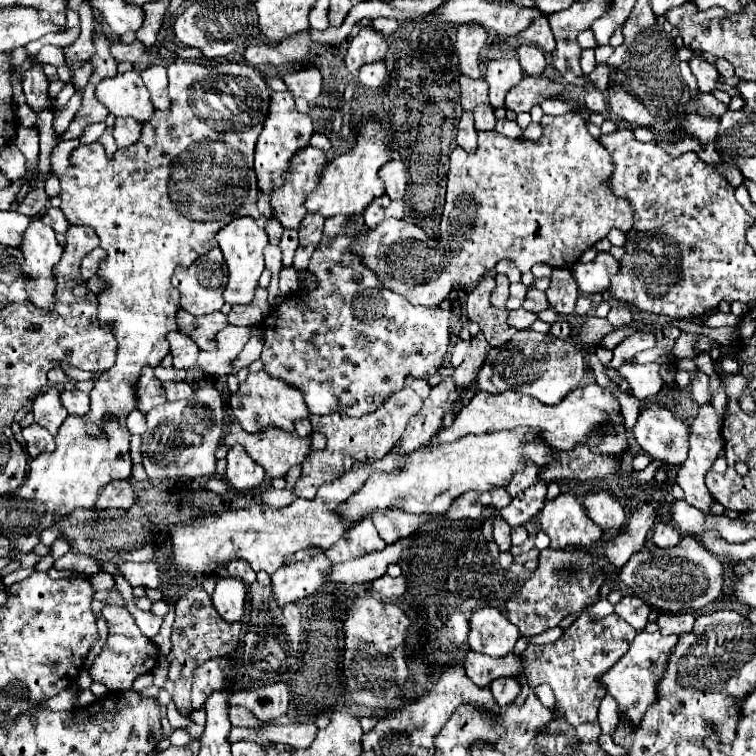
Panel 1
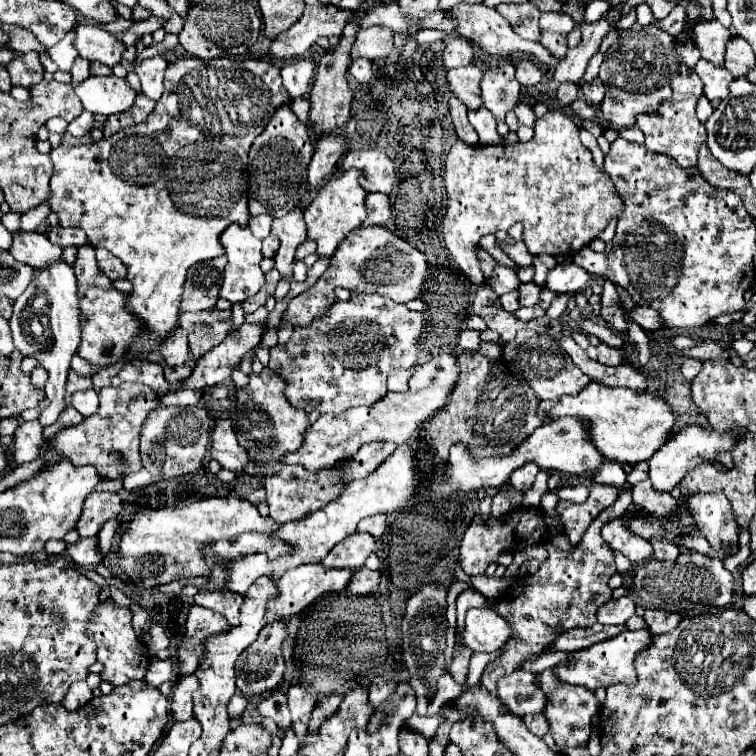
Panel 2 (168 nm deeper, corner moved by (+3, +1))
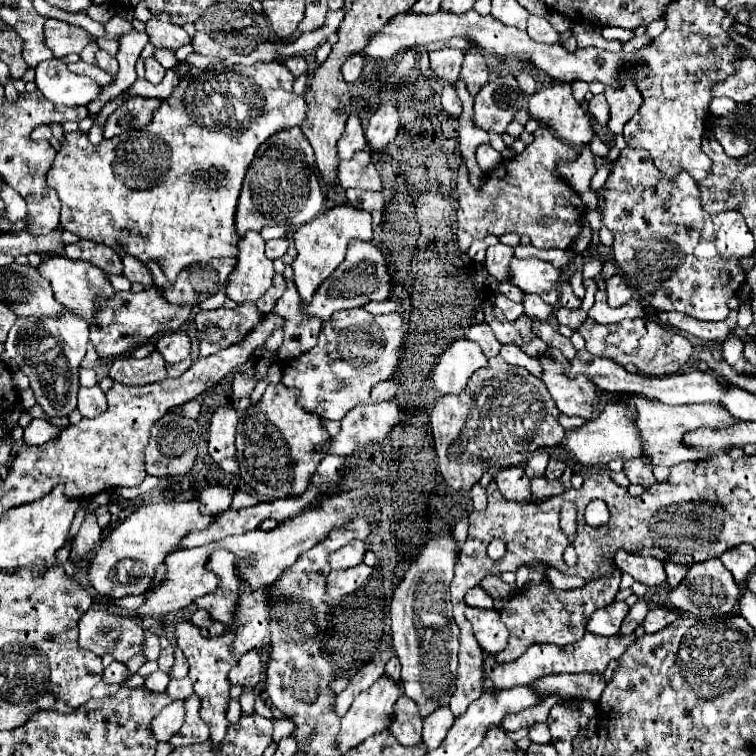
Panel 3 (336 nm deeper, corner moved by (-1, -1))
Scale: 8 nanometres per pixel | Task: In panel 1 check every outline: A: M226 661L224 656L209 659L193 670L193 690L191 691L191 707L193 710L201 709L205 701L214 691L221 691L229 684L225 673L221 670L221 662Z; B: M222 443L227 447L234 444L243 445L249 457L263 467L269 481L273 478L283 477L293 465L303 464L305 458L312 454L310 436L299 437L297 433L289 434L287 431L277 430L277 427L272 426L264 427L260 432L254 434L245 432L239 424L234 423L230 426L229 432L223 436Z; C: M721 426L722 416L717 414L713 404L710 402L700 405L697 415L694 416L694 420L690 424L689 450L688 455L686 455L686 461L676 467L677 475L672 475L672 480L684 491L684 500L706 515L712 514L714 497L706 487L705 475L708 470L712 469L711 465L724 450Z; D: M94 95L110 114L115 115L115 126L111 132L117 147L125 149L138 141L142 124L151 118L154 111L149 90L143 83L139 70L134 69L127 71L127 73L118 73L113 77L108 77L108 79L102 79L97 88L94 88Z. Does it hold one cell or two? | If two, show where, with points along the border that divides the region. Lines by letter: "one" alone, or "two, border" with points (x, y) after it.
A: one
B: one
C: one
D: two, border (115, 118), (117, 116), (129, 116), (141, 124)

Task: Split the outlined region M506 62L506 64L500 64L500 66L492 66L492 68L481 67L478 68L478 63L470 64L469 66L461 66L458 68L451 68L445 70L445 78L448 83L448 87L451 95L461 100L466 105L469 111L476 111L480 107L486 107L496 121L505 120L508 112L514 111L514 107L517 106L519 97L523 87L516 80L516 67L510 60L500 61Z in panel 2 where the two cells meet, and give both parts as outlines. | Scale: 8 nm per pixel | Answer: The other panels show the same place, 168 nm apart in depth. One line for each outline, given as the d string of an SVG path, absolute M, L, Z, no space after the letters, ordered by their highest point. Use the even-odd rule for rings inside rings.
M510 60L500 61L506 64L484 68L483 78L480 82L482 90L482 103L496 121L505 120L508 112L514 111L517 106L523 87L516 80L516 67Z
M478 63L445 70L445 78L451 95L461 100L469 111L483 107L480 82L484 70L478 68Z

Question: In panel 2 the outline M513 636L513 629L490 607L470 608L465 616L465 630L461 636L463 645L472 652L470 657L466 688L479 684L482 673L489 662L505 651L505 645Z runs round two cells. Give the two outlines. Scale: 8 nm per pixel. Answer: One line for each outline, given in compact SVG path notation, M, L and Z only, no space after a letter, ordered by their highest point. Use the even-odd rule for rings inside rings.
M473 607L467 611L461 640L472 653L495 652L505 647L512 636L510 623L495 609Z
M502 647L501 649L490 653L472 653L468 665L469 668L468 676L466 679L466 688L472 688L472 686L479 684L482 673L486 669L485 667L488 666L489 662L494 661L496 658L499 658L499 656L501 656L504 651L505 647Z

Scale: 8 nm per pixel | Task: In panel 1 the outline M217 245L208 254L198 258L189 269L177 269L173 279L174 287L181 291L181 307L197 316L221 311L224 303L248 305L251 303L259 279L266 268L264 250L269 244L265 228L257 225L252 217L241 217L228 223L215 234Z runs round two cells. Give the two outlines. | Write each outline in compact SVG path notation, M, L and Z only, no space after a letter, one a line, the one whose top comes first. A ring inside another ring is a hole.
M241 217L228 223L226 227L215 234L217 245L221 249L228 270L228 283L226 283L223 298L229 305L248 305L251 303L256 289L259 287L259 279L266 268L264 250L269 244L265 228L257 225L252 217Z
M219 246L198 258L189 269L177 269L172 275L174 287L181 291L181 307L197 316L221 311L228 270Z

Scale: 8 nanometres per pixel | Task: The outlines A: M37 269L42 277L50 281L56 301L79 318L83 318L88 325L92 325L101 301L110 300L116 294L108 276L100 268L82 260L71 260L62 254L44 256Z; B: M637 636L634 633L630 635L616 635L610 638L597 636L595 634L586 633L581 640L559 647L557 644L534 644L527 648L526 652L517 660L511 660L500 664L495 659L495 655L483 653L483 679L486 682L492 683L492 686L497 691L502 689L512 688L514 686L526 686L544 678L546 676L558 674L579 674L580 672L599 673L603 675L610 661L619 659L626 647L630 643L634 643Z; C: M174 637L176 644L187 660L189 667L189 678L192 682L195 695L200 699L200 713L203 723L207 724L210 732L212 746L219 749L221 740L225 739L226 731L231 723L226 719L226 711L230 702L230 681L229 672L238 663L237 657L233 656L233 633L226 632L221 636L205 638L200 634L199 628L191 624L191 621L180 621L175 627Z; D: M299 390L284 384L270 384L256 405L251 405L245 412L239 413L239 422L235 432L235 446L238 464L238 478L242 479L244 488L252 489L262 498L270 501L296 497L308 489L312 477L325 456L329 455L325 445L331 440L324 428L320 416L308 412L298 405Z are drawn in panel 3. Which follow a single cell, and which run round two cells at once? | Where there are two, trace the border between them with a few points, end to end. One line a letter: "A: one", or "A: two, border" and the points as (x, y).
A: one
B: one
C: one
D: one

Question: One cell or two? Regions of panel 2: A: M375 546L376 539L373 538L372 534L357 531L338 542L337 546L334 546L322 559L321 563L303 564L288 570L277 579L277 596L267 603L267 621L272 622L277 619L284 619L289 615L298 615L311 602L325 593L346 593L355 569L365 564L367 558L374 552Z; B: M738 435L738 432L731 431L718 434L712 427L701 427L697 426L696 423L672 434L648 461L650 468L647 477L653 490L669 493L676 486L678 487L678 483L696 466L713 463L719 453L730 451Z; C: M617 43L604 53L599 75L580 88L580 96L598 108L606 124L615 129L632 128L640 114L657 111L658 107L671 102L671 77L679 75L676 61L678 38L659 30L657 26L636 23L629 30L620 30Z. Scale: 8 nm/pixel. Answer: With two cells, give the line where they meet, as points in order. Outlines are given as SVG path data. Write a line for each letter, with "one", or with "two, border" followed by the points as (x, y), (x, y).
A: two, border (321, 563), (328, 567), (349, 567), (354, 569)
B: one
C: two, border (598, 75), (605, 88), (598, 107)

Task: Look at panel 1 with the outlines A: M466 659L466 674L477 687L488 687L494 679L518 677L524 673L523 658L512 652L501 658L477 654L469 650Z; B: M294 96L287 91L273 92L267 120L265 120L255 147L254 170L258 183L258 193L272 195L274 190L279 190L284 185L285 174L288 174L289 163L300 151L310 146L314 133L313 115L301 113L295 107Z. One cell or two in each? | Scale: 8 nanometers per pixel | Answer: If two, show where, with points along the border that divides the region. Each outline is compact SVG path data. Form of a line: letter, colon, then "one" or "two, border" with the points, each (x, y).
A: one
B: one

